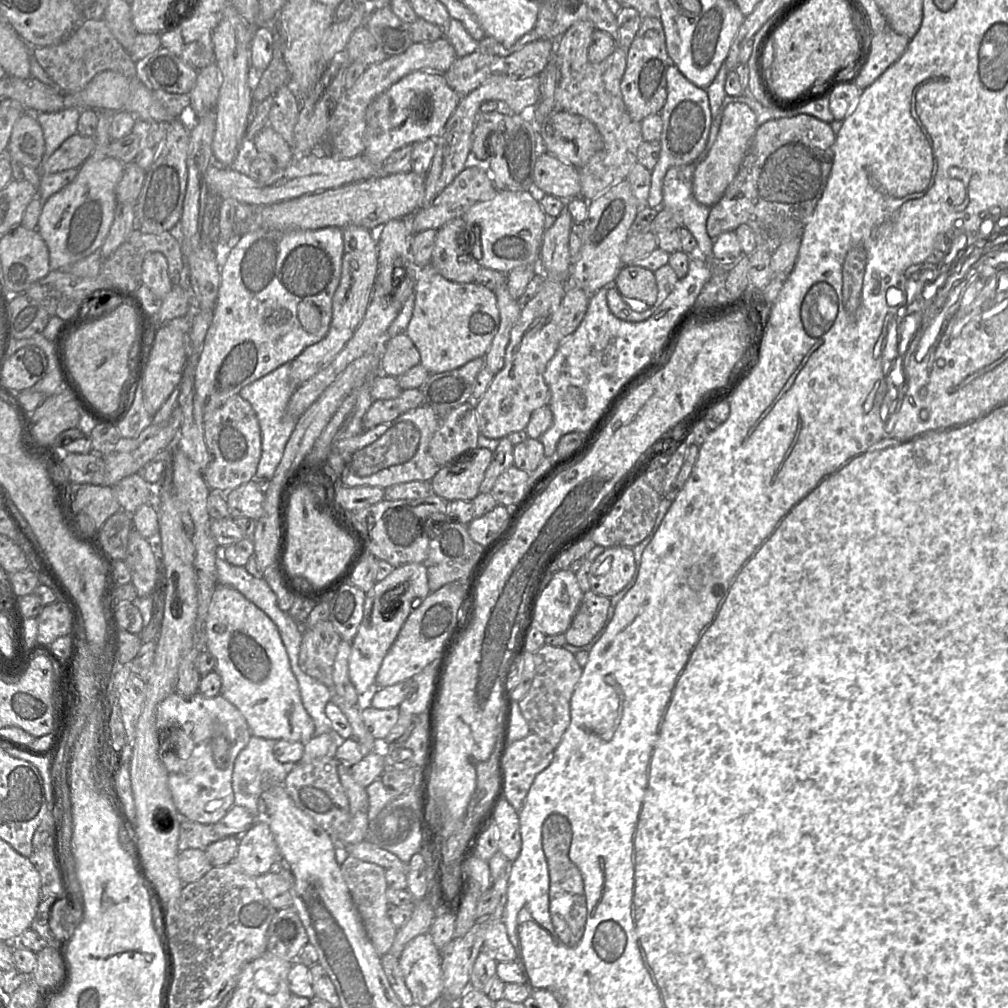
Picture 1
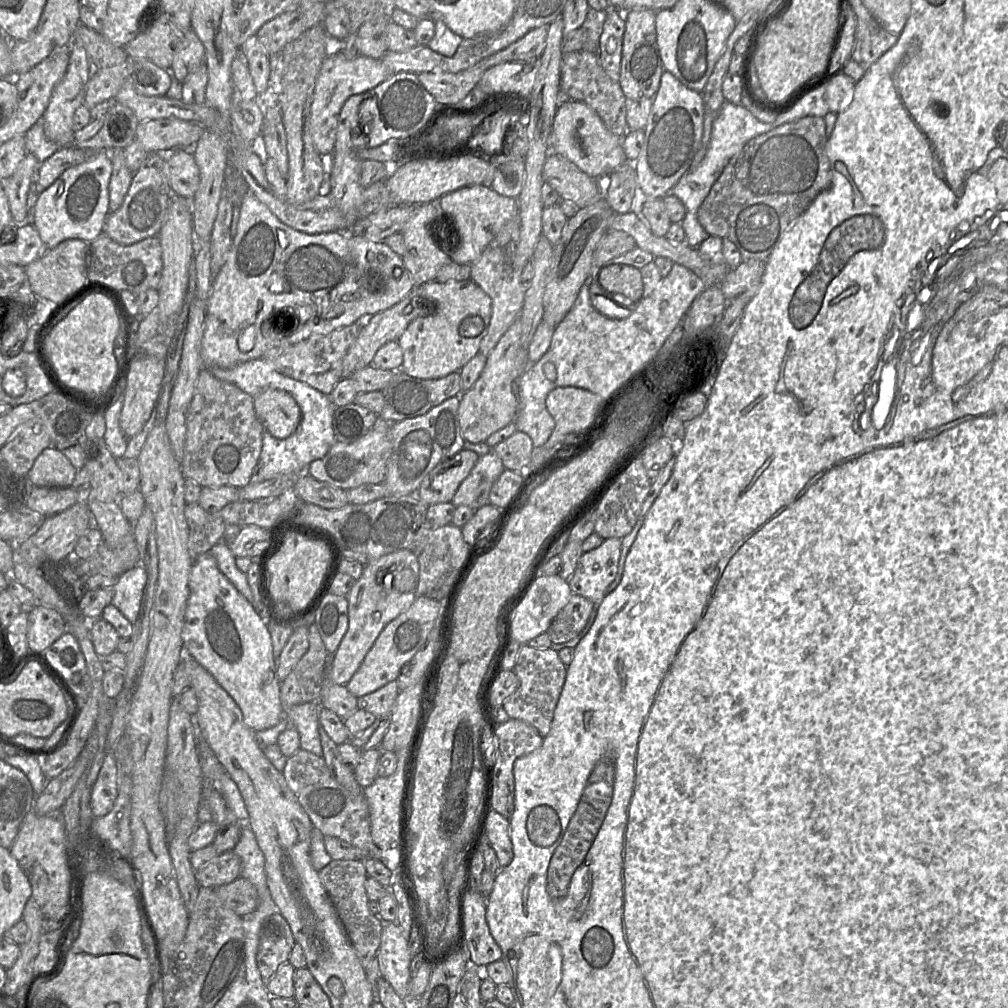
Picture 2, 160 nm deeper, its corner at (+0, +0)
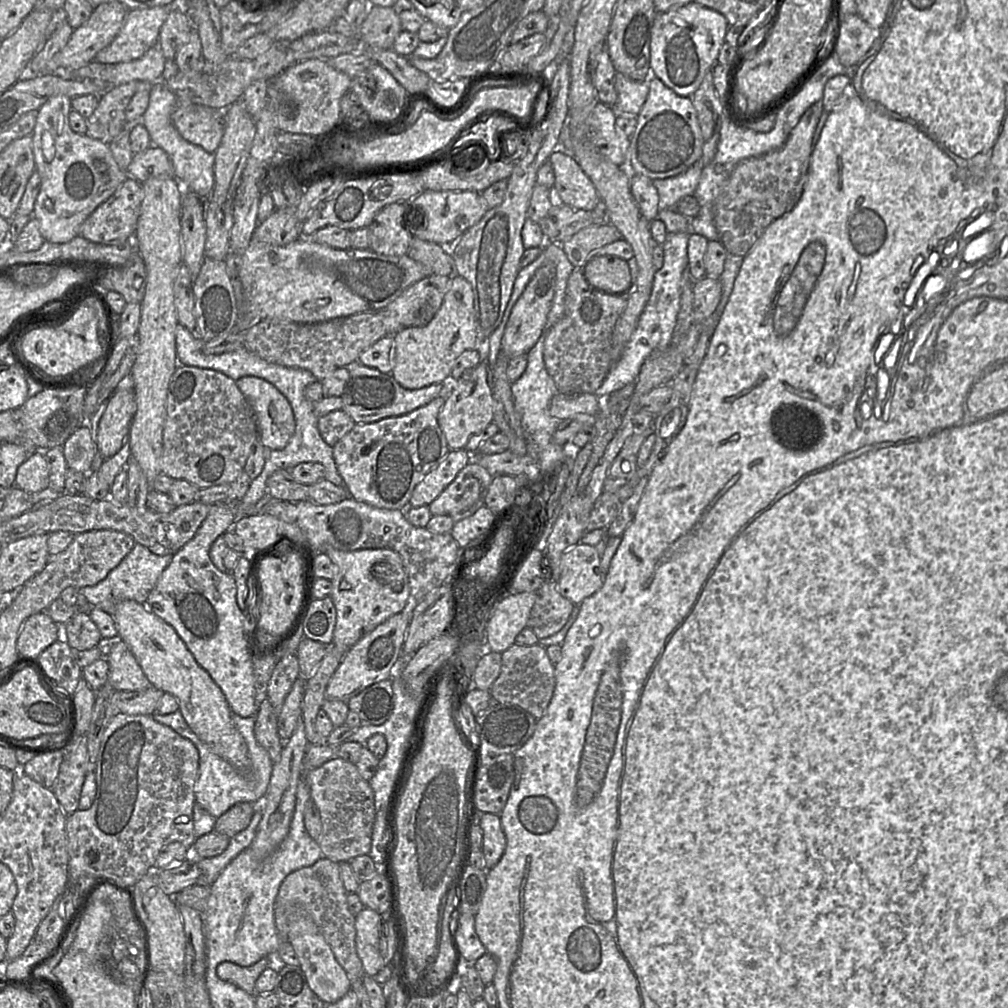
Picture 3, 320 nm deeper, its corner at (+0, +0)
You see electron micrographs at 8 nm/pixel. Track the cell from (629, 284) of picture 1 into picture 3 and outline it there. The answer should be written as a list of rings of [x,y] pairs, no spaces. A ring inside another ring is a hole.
[[[595,256],[582,268],[583,275],[593,288],[615,295],[627,295],[632,288],[627,261],[614,256]]]

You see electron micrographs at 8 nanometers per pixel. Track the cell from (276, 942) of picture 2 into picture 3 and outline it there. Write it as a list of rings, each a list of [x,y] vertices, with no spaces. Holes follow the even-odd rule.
[[[278,952],[271,953],[251,966],[242,967],[232,962],[222,962],[216,972],[220,979],[230,982],[251,995],[255,995],[255,983],[260,974],[269,968],[269,964],[282,961]]]

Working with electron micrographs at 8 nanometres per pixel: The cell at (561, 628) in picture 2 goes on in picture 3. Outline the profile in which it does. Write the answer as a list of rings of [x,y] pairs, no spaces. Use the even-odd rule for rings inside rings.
[[[552,580],[545,581],[535,593],[536,599],[527,627],[532,629],[538,639],[543,639],[561,630],[574,607],[579,605],[574,605],[562,596]]]

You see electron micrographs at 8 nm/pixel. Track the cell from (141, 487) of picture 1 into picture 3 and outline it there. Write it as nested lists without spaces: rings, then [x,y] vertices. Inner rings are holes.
[[[86,426],[79,427],[63,444],[63,453],[69,468],[89,474],[92,462],[99,453],[90,429]]]

